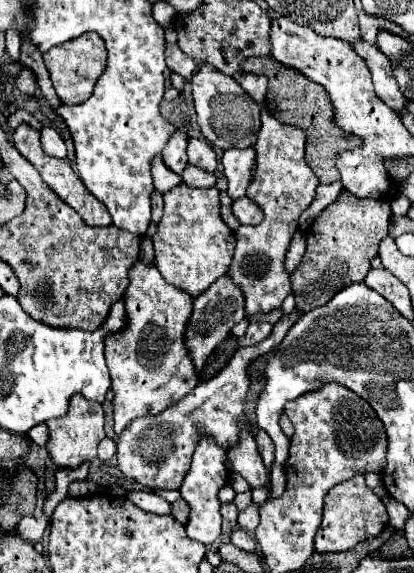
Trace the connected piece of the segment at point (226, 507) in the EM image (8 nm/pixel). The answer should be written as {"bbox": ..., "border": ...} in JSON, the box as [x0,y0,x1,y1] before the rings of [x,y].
{"bbox":[221,504,237,534],"border":[[[221,504],[221,516],[223,516],[223,524],[221,524],[221,530],[223,534],[231,534],[233,528],[237,526],[237,508],[235,504]]]}

